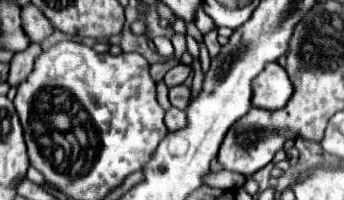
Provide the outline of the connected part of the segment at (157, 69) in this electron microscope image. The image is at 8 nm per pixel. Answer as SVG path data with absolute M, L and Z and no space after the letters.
M174 53L174 57L172 57L170 61L164 61L164 63L154 63L154 65L150 67L152 79L154 79L154 81L162 81L162 79L164 79L164 75L166 75L166 71L168 71L170 67L174 67L176 63L180 63L180 61L178 61L178 57L176 57L176 53Z

